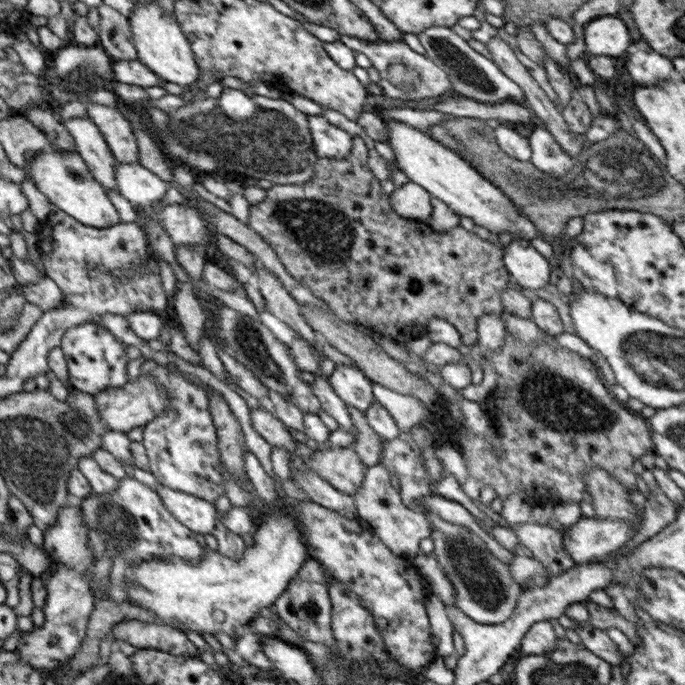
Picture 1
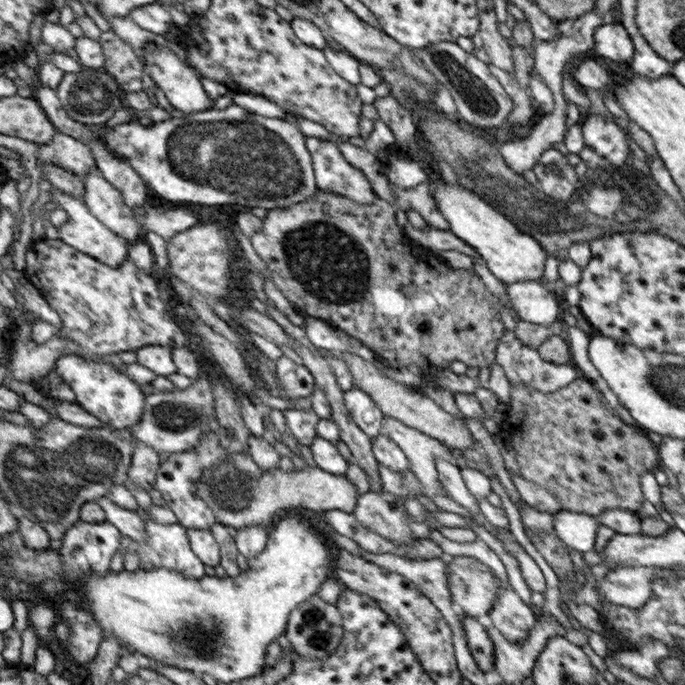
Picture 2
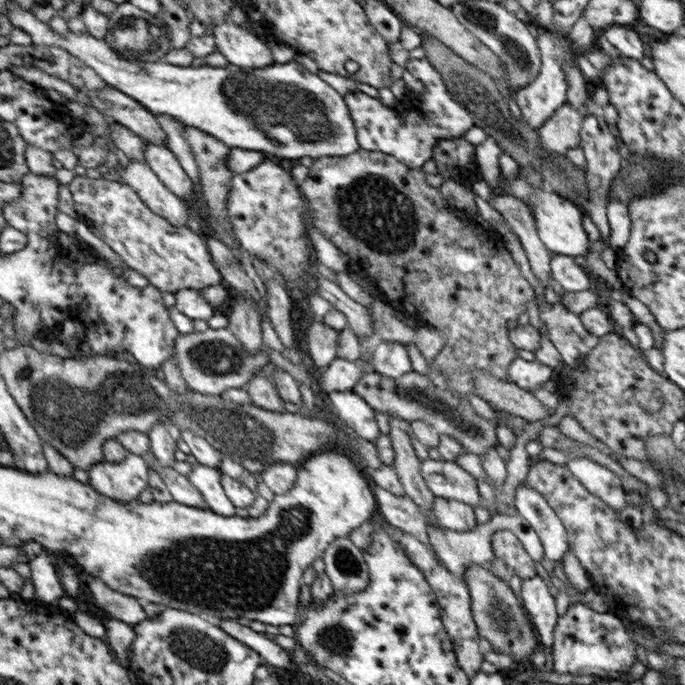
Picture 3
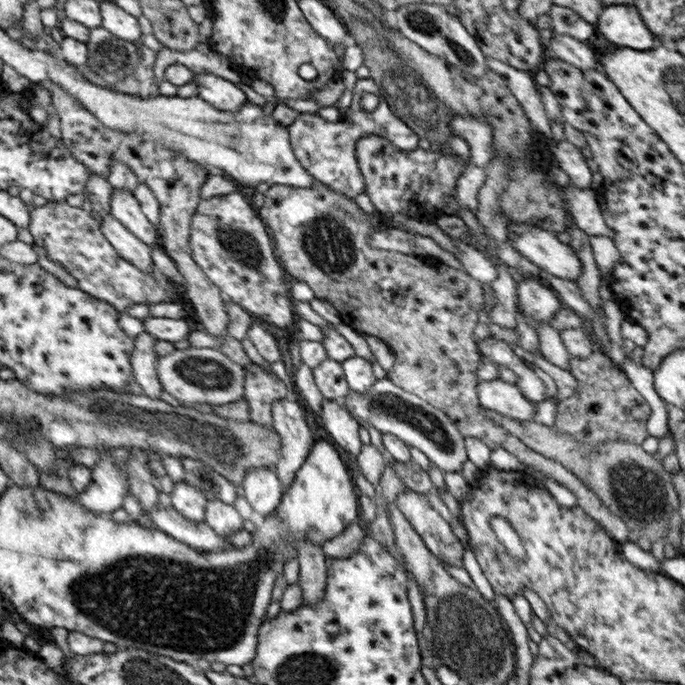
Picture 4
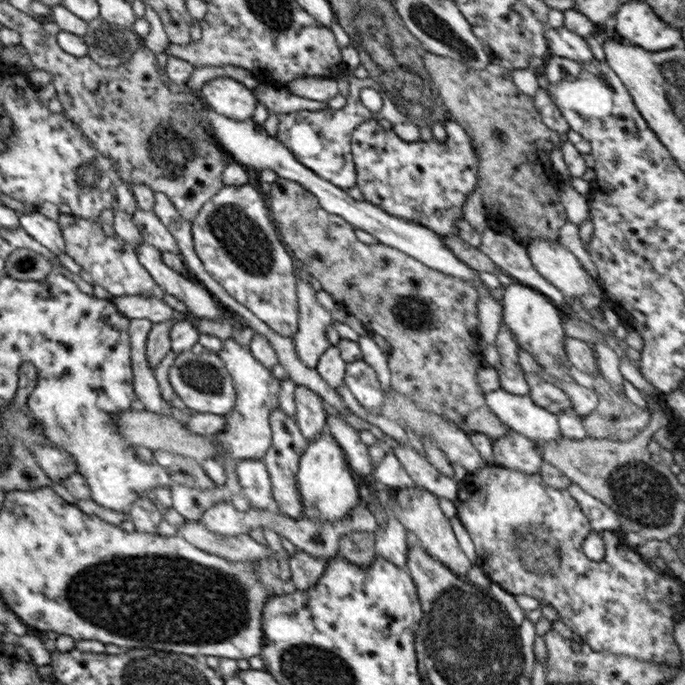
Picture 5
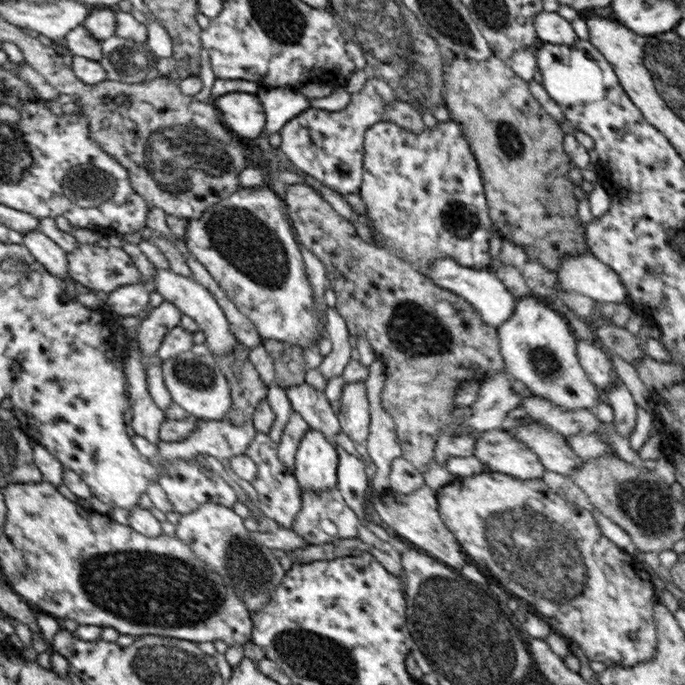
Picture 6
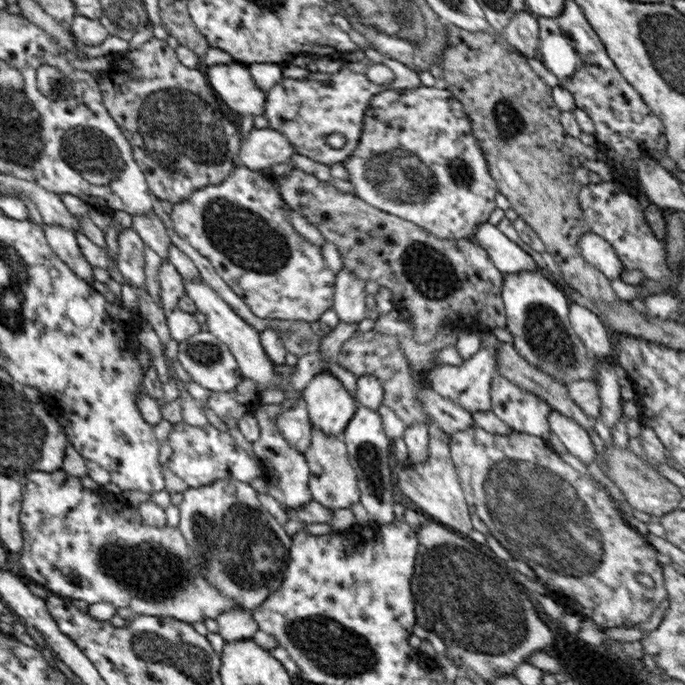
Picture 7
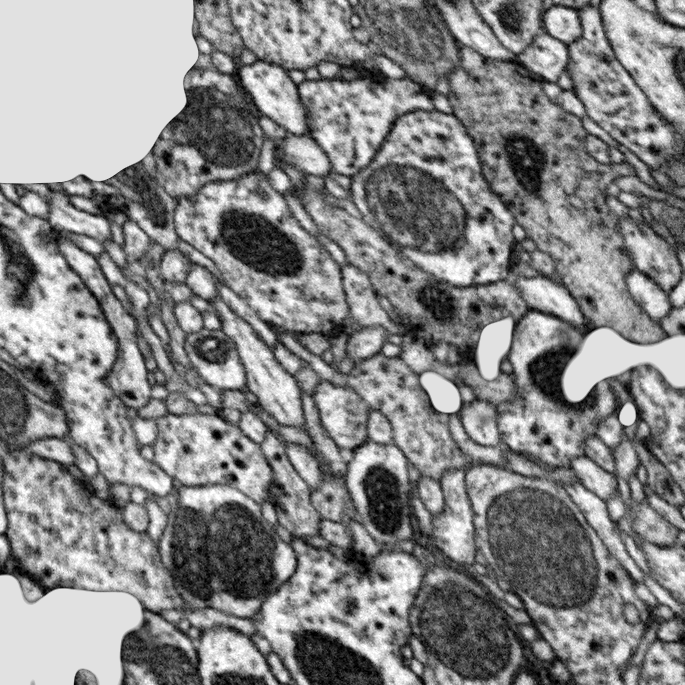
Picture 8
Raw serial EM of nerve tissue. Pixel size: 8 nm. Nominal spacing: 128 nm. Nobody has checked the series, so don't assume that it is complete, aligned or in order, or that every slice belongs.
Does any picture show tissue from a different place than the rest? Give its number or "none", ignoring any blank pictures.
none

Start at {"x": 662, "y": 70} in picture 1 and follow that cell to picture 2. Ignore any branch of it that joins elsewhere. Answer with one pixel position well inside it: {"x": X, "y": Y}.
{"x": 646, "y": 62}

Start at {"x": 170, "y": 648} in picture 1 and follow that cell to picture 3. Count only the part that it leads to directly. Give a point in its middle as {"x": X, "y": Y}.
{"x": 272, "y": 654}

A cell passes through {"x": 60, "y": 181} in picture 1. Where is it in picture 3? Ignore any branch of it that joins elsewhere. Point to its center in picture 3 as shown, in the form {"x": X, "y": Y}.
{"x": 164, "y": 204}

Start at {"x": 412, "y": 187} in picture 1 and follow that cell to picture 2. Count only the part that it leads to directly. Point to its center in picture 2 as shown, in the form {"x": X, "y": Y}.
{"x": 432, "y": 239}

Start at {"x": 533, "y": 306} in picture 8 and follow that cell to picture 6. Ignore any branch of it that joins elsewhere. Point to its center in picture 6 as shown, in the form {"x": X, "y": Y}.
{"x": 479, "y": 287}

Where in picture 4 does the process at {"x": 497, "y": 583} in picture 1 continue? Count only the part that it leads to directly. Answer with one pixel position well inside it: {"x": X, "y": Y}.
{"x": 524, "y": 658}

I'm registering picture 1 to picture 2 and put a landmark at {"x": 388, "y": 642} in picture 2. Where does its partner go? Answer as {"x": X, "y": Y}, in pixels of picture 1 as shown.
{"x": 373, "y": 626}

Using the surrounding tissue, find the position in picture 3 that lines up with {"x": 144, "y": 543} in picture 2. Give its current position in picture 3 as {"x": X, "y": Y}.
{"x": 167, "y": 486}

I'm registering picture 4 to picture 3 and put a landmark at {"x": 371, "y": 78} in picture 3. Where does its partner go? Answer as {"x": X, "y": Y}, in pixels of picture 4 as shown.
{"x": 322, "y": 99}

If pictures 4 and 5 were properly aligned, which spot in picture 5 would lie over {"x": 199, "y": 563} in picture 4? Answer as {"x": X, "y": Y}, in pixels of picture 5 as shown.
{"x": 202, "y": 559}

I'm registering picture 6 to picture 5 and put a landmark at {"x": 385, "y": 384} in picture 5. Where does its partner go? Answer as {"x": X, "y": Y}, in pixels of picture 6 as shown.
{"x": 371, "y": 397}

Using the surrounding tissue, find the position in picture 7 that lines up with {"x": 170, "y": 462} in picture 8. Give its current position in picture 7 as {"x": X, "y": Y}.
{"x": 179, "y": 469}

